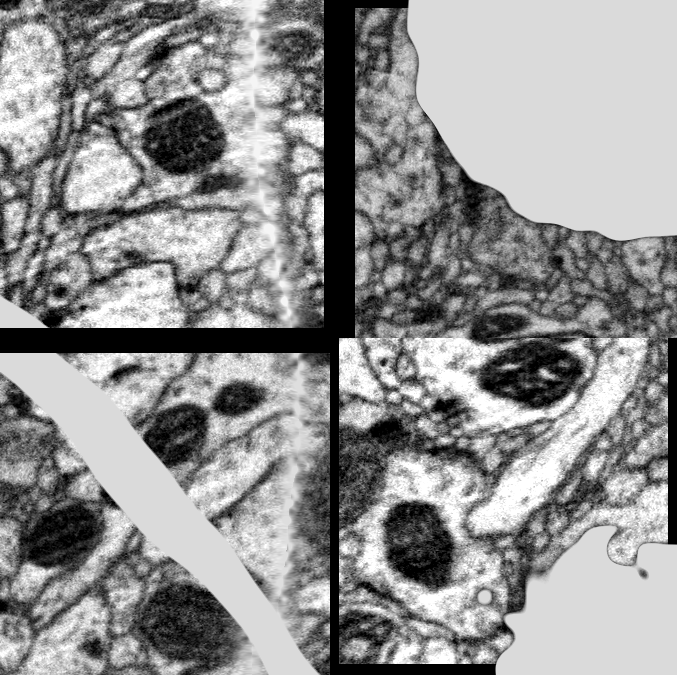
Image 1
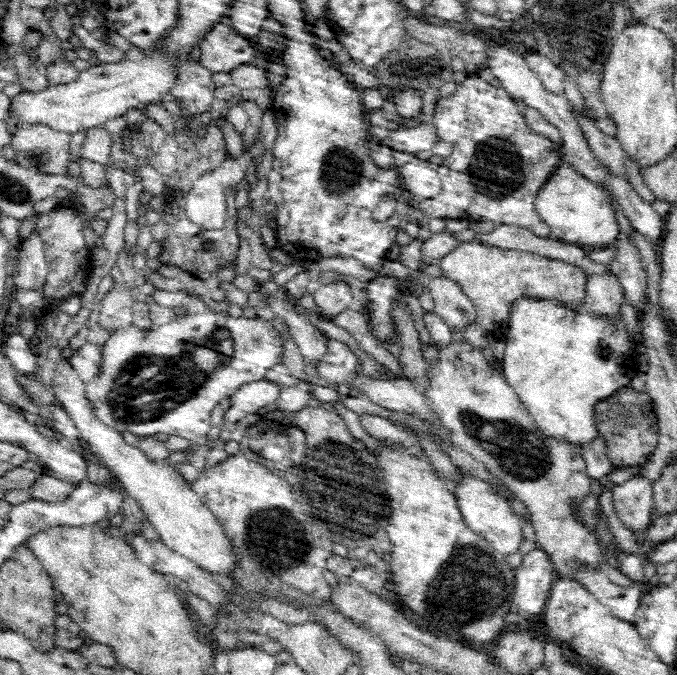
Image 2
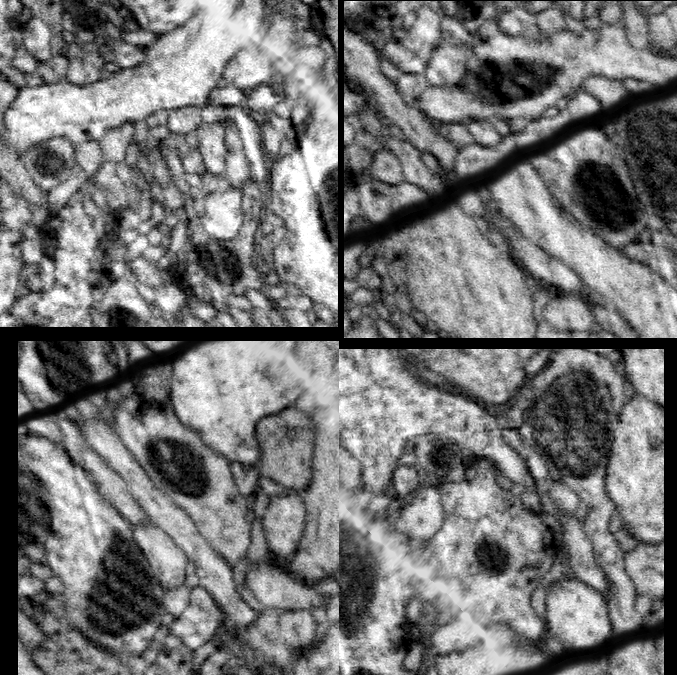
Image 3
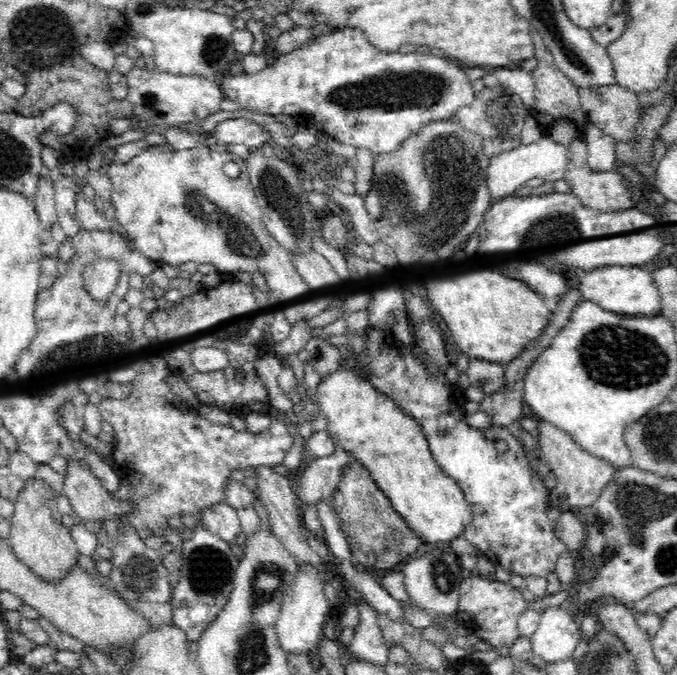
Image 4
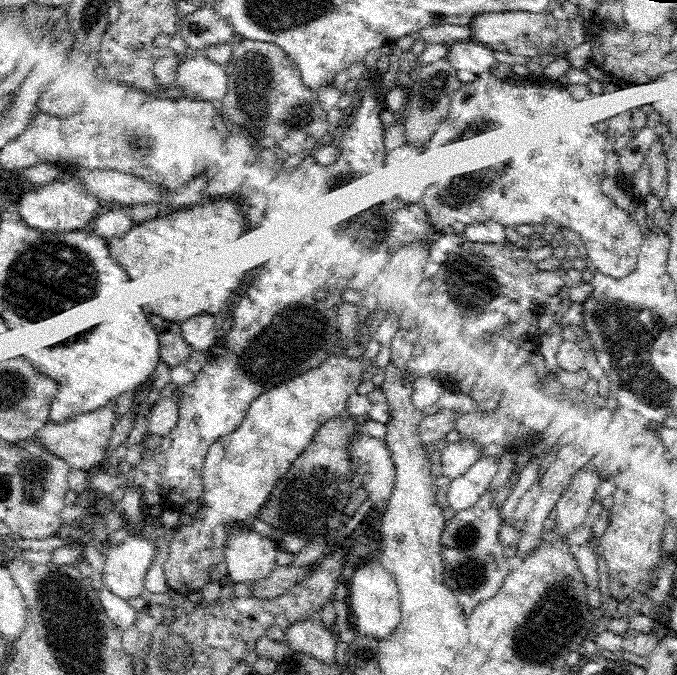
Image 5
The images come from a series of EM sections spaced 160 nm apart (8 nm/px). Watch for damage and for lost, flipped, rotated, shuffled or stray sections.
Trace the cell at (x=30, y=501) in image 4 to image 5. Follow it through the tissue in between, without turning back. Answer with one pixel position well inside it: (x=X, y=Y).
(x=631, y=545)

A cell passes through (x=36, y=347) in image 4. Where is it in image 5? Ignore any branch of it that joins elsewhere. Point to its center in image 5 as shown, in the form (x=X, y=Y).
(x=634, y=322)

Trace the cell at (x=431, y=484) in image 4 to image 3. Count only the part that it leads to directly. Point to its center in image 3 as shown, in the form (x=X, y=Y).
(x=110, y=594)

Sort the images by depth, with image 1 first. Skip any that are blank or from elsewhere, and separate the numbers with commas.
1, 2, 3, 5, 4

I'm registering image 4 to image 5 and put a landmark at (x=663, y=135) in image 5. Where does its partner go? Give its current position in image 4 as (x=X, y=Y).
(x=46, y=180)

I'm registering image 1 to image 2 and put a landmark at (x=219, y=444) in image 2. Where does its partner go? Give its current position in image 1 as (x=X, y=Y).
(x=455, y=435)

